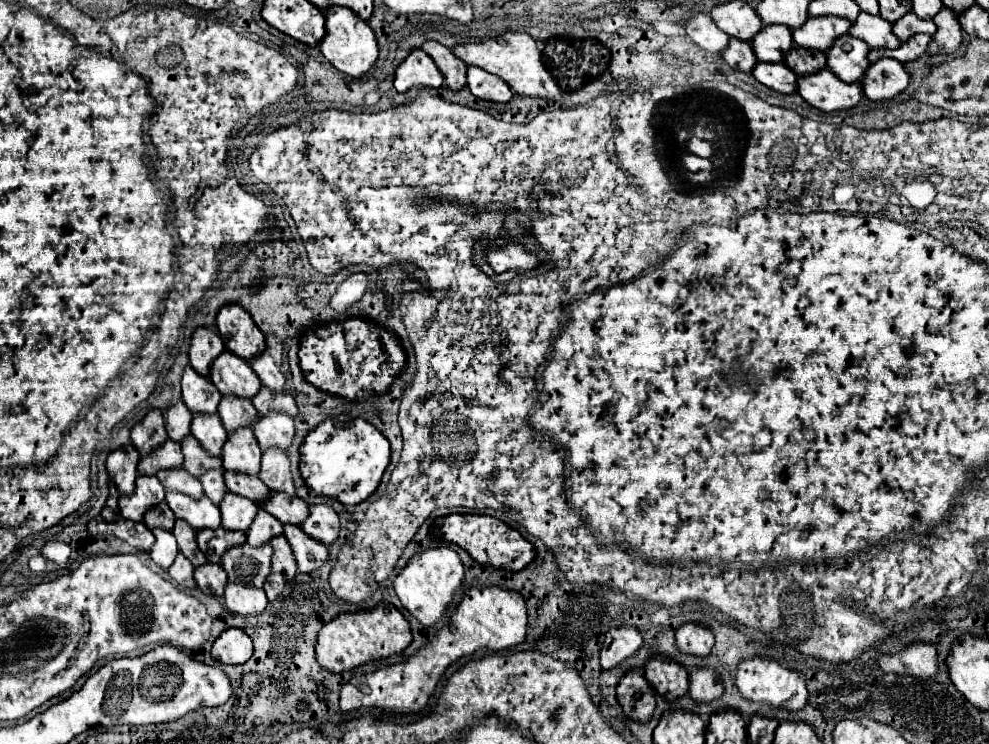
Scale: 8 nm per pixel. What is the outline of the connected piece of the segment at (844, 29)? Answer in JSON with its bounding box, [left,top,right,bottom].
[791,15,851,51]

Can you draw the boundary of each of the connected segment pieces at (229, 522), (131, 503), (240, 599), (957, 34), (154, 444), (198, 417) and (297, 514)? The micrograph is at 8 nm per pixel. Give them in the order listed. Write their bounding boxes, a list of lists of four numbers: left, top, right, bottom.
[[219,491,257,531],[119,475,165,521],[223,581,267,615],[933,7,961,53],[131,409,167,455],[191,413,227,455],[261,491,309,525]]

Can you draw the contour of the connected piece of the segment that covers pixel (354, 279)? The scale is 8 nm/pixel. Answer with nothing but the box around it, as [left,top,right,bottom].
[331,273,367,315]

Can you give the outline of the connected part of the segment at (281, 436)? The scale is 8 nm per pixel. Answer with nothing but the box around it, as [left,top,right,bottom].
[251,411,295,449]

